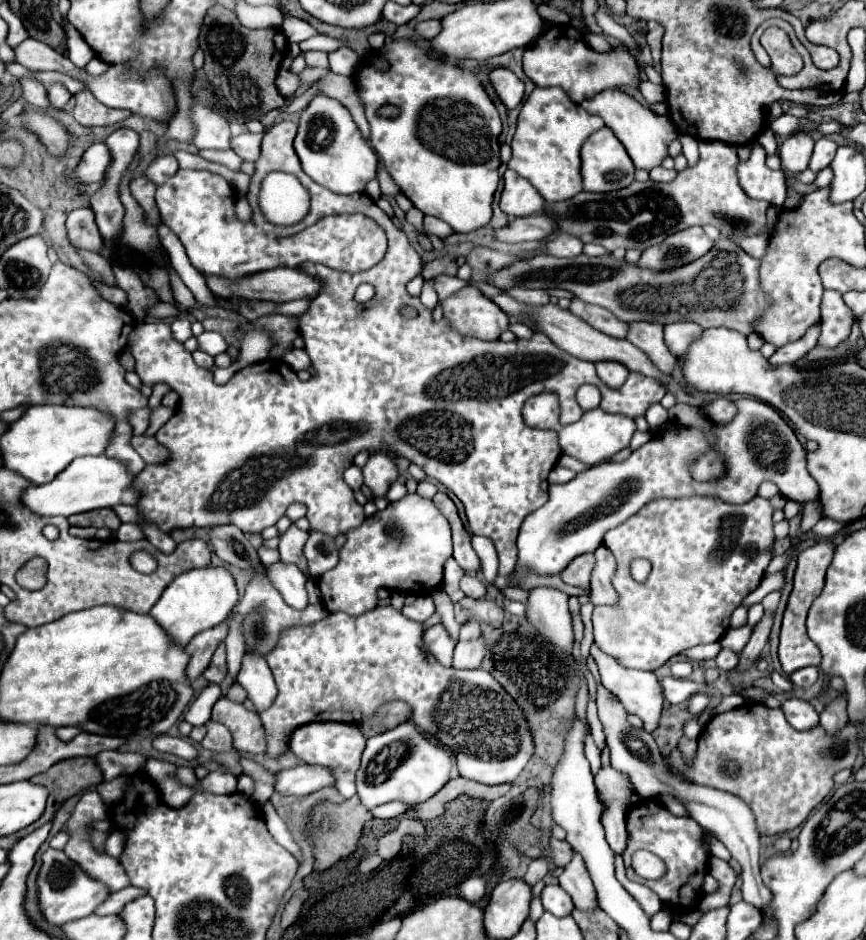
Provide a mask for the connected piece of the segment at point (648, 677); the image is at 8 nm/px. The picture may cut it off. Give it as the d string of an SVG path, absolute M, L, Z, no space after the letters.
M595 643L591 645L591 657L595 659L597 667L599 667L599 675L601 675L601 685L611 689L611 693L615 693L619 697L619 701L623 701L627 713L633 713L637 717L643 719L645 731L655 731L659 717L661 717L661 709L663 709L663 687L659 683L659 679L651 673L651 671L641 671L641 669L627 669L623 667L615 657L603 653Z

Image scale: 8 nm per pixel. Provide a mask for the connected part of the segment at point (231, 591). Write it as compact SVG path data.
M209 565L203 569L191 569L177 575L167 585L161 599L153 605L149 615L157 619L157 623L175 639L175 643L187 645L195 633L201 633L223 623L235 607L237 599L239 595L233 575L223 567Z

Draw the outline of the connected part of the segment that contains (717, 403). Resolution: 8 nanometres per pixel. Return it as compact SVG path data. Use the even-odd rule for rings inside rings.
M719 397L719 399L711 401L711 405L707 405L705 411L709 413L709 419L713 423L729 423L737 415L735 403L729 401L729 399L725 399L725 397Z

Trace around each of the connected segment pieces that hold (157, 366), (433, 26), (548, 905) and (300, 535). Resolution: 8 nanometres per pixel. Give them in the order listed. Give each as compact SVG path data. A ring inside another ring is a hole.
M281 121L277 123L271 131L265 133L263 141L261 141L261 155L259 159L255 161L255 171L251 175L251 183L249 183L249 191L247 191L247 201L251 205L251 221L259 227L259 231L267 233L267 235L273 235L273 237L289 237L289 235L295 235L297 231L301 231L303 227L309 227L313 225L313 211L359 211L359 213L365 213L367 217L373 217L387 233L387 239L389 239L389 247L387 247L387 253L383 257L383 261L375 267L371 267L369 271L363 271L363 273L339 273L335 269L327 269L323 265L317 265L317 263L303 263L299 265L299 269L311 277L315 277L319 283L321 283L321 291L317 293L317 297L311 299L311 305L309 309L303 313L303 315L297 315L299 320L299 332L303 341L305 341L305 351L307 355L311 357L313 361L313 367L315 367L315 377L311 377L309 381L301 381L299 377L295 377L295 371L285 365L283 361L277 361L277 359L267 359L267 361L261 361L261 363L255 363L255 365L249 365L241 371L237 371L229 383L225 385L215 385L213 383L213 371L209 369L203 369L203 367L197 367L191 353L183 347L181 341L177 341L171 333L171 327L169 323L165 321L157 321L157 323L137 323L135 325L135 331L129 339L131 343L131 351L133 351L133 357L137 361L137 369L135 373L141 377L143 383L147 383L148 386L152 387L157 383L167 383L173 391L179 393L181 397L181 403L179 403L179 409L177 413L155 433L155 439L169 447L171 451L171 461L163 463L163 465L147 465L135 479L135 487L141 491L141 499L137 503L137 508L141 513L141 516L161 527L165 533L169 533L171 529L175 527L215 527L215 525L225 525L225 523L231 523L231 525L237 525L241 531L249 531L249 533L261 533L265 527L271 527L275 525L283 515L285 515L285 509L291 505L291 503L303 503L307 505L309 509L309 523L311 523L311 529L319 529L331 537L337 537L339 533L347 533L349 529L353 527L359 527L365 519L363 515L363 507L355 501L353 497L353 491L349 489L349 485L343 481L343 469L347 469L349 465L353 465L353 457L357 455L357 451L361 449L369 449L371 453L373 451L387 451L387 453L395 453L399 457L405 457L413 463L417 463L425 473L427 477L433 477L437 479L439 483L443 483L449 491L453 491L461 503L465 505L465 511L467 511L467 519L469 519L469 529L473 535L485 535L489 537L495 547L497 547L497 553L499 553L499 575L509 575L515 565L517 565L517 535L519 535L519 527L523 523L523 519L537 511L545 501L547 501L547 493L541 491L541 481L547 479L549 471L555 467L555 463L559 461L561 457L561 447L559 447L559 437L557 433L549 433L549 431L541 431L541 429L531 429L523 423L523 417L521 417L521 407L523 403L533 397L533 395L539 395L539 393L545 393L545 391L553 391L559 395L561 399L561 423L567 425L567 423L575 423L579 421L579 417L582 416L583 412L581 407L577 405L575 401L575 391L583 385L583 383L591 383L595 387L599 387L601 391L601 409L607 411L607 413L621 413L625 417L639 417L639 415L645 415L645 411L649 409L649 405L653 403L659 403L663 399L663 389L659 389L659 381L647 381L647 377L639 377L639 373L631 373L629 379L625 381L625 385L621 389L609 389L607 385L603 385L595 373L595 365L591 365L589 361L579 361L577 357L571 357L569 353L565 353L563 349L559 349L545 333L539 333L535 331L531 335L531 339L515 339L511 343L505 343L501 339L495 339L495 341L481 341L481 339L475 339L475 337L469 337L469 335L461 335L457 329L451 327L451 323L443 317L441 321L435 321L431 311L427 307L421 305L419 297L411 297L405 289L405 285L415 279L419 273L421 273L421 257L419 253L411 247L411 243L407 241L407 235L403 233L403 229L395 227L393 221L375 205L375 201L371 197L367 197L365 193L353 193L353 195L339 195L339 193L333 193L321 185L317 185L303 169L301 169L301 163L299 163L299 157L293 149L293 139L297 135L297 123L293 121ZM269 171L285 171L285 173L293 173L295 177L299 177L299 181L309 189L311 193L311 211L305 219L311 219L311 221L305 221L305 223L299 223L299 225L293 225L291 229L283 229L283 227L275 227L275 225L269 225L267 221L263 221L263 215L259 213L259 207L257 207L257 193L259 193L259 181L269 173ZM361 283L371 283L375 287L375 297L367 303L357 303L353 299L353 293L355 293L355 287L361 285ZM403 305L413 305L419 315L417 319L413 321L405 321L401 315L399 315L399 309Z
M433 19L433 21L423 21L417 25L417 35L423 37L423 39L433 39L435 33L441 31L441 21L439 19Z
M547 885L541 893L541 901L545 911L553 913L555 917L567 917L573 911L573 901L567 891L563 891L559 885Z
M291 525L287 529L287 533L281 535L281 543L279 543L279 553L281 553L281 561L283 563L291 563L297 565L305 575L307 571L307 561L303 557L303 545L307 541L307 531L297 529L295 525Z

